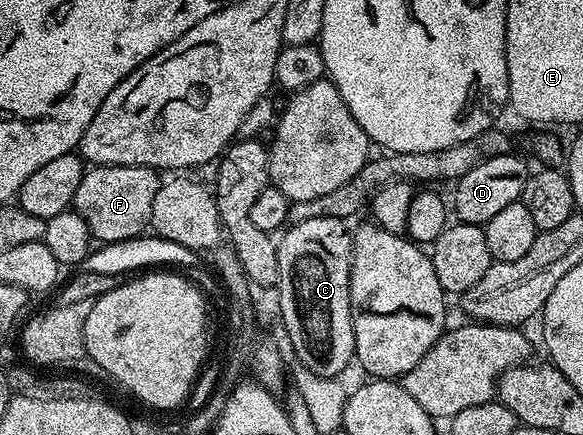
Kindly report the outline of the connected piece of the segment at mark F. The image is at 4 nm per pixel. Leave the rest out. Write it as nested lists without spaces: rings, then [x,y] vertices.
[[[92,166],[85,169],[78,192],[72,197],[72,206],[86,220],[97,243],[139,238],[149,225],[154,196],[158,195],[161,183],[161,175],[145,166]]]

